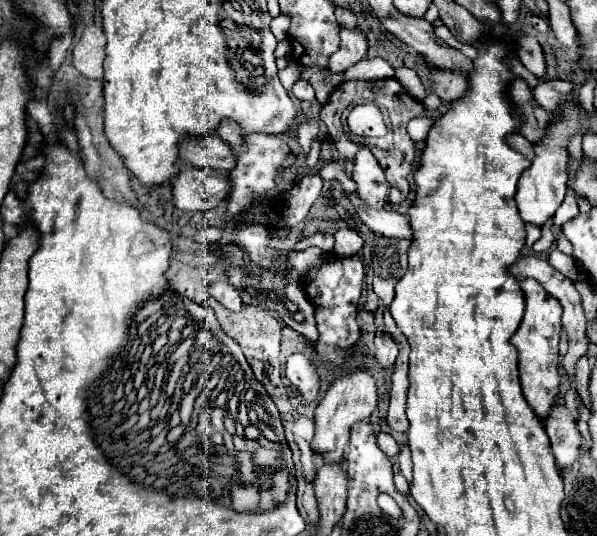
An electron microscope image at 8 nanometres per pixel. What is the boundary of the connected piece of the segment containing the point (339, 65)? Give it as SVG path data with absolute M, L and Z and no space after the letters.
M359 29L341 31L341 47L329 59L329 67L335 73L347 71L351 65L361 61L367 55L367 37Z

